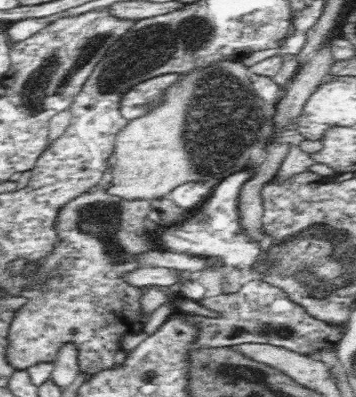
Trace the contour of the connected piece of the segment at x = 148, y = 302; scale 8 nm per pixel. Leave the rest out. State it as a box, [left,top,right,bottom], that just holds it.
[139,283,215,317]

